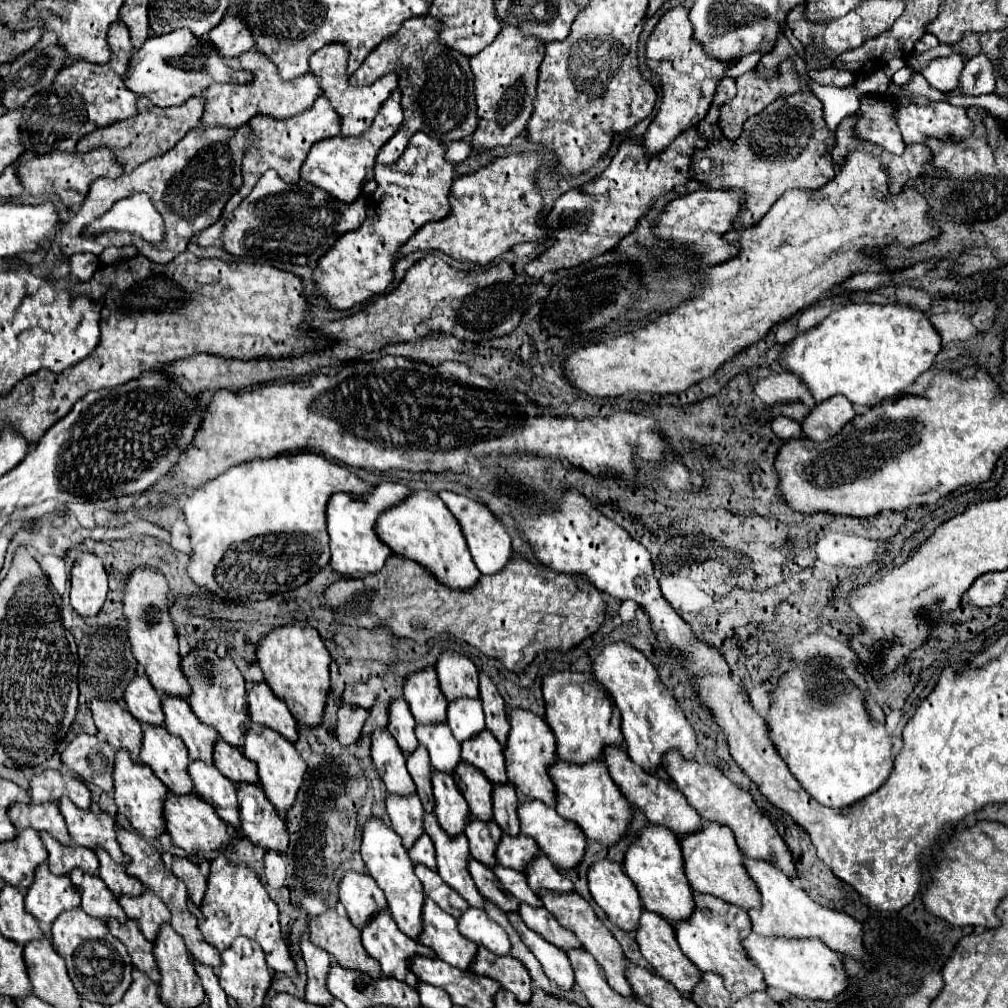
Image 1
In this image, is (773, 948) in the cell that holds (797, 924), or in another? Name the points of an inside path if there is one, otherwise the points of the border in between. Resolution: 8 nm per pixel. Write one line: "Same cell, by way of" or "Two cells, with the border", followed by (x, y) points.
Two cells, with the border (752, 932), (762, 937), (788, 939), (816, 938), (823, 941), (830, 949), (833, 949), (841, 956)

